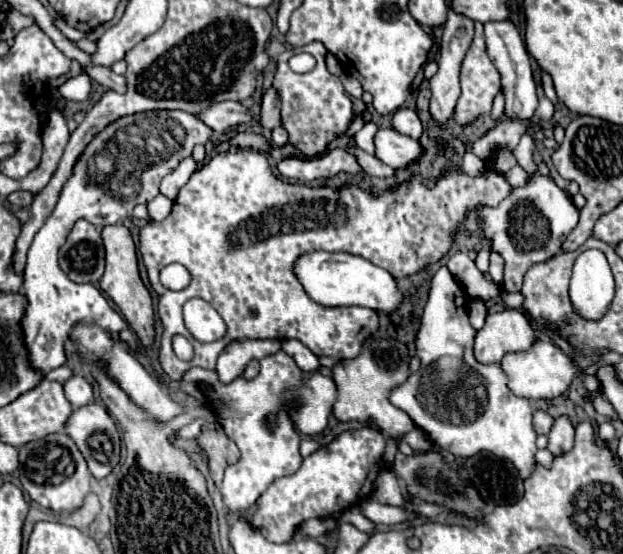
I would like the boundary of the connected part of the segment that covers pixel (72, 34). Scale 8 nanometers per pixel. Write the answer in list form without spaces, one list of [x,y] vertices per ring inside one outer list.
[[[53,18],[53,23],[70,40],[77,41],[77,40],[80,40],[80,39],[86,37],[85,33],[82,33],[79,30],[70,27],[63,20],[59,20],[59,19]]]

